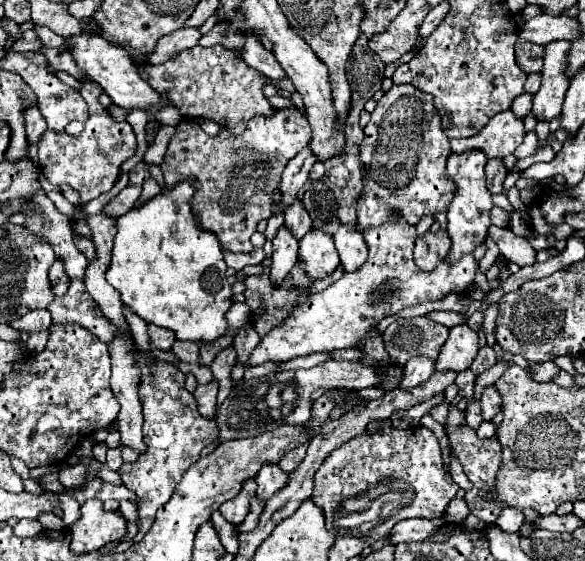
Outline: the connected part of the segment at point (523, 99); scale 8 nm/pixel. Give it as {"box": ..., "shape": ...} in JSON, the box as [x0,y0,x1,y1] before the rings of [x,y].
{"box":[512,92,532,118],"shape":[[[524,92],[524,94],[520,94],[514,102],[512,102],[512,110],[514,110],[514,114],[518,116],[518,118],[524,118],[530,110],[532,110],[532,94],[528,94],[528,92]]]}

